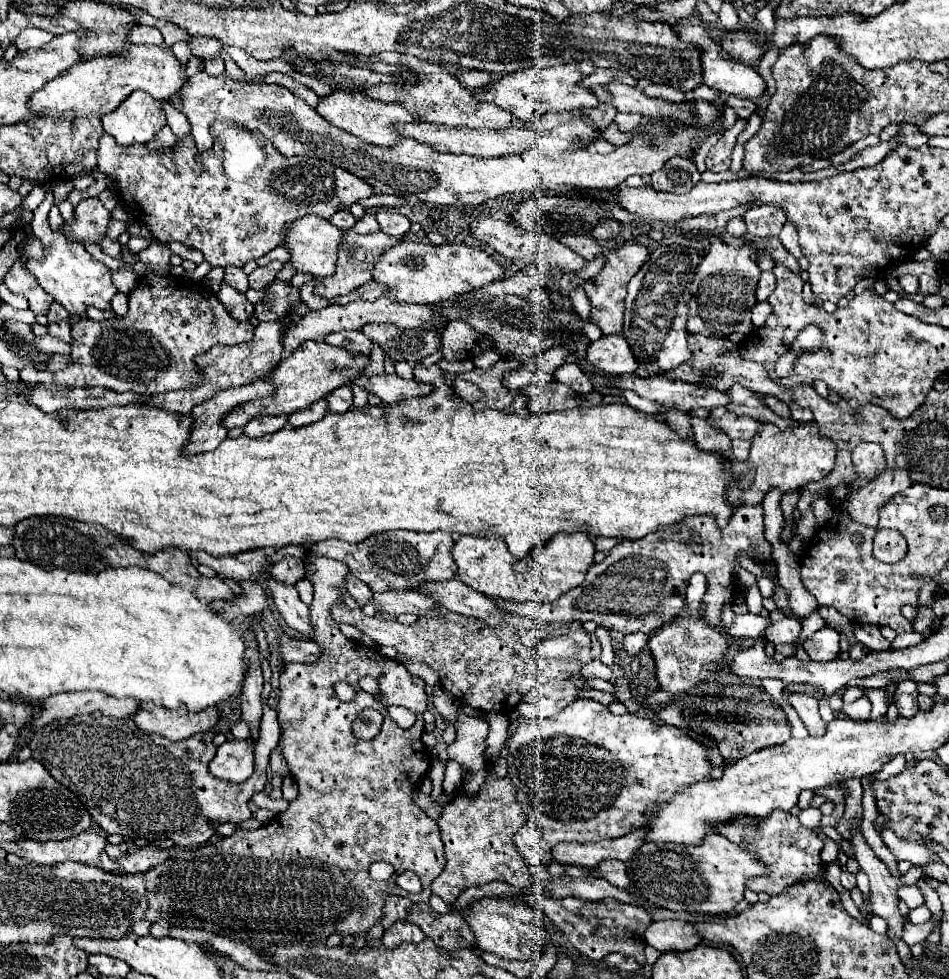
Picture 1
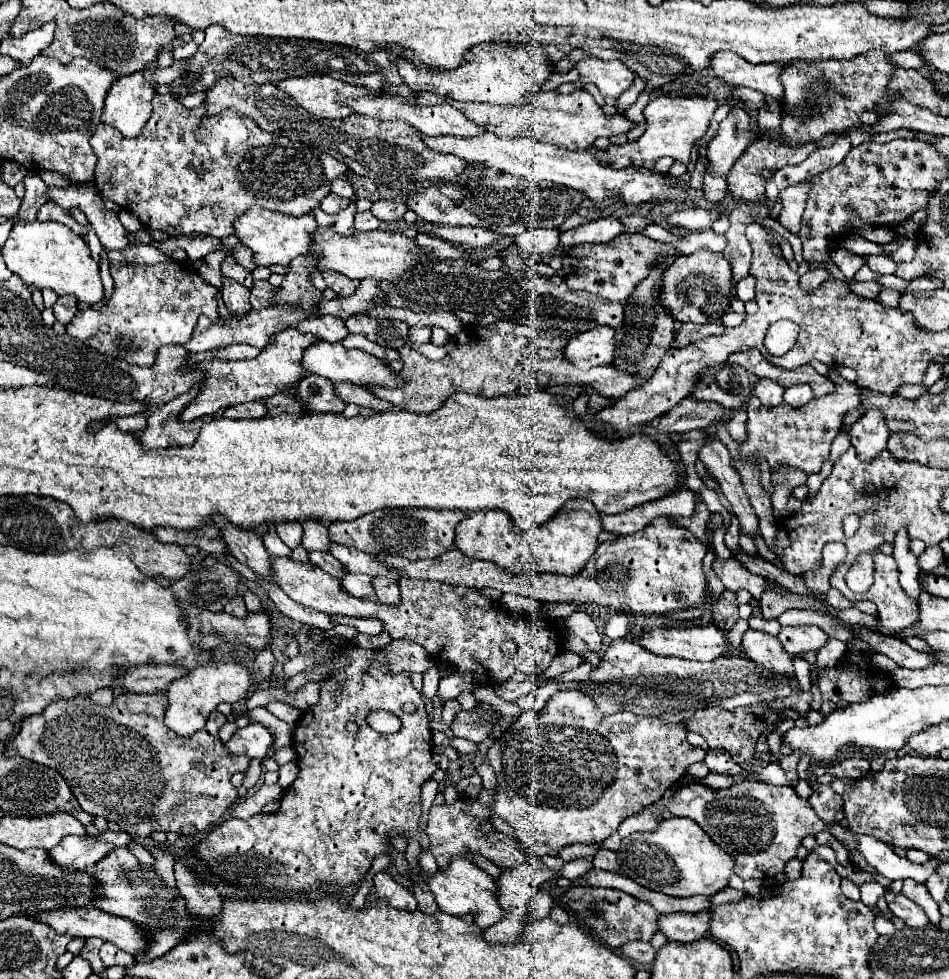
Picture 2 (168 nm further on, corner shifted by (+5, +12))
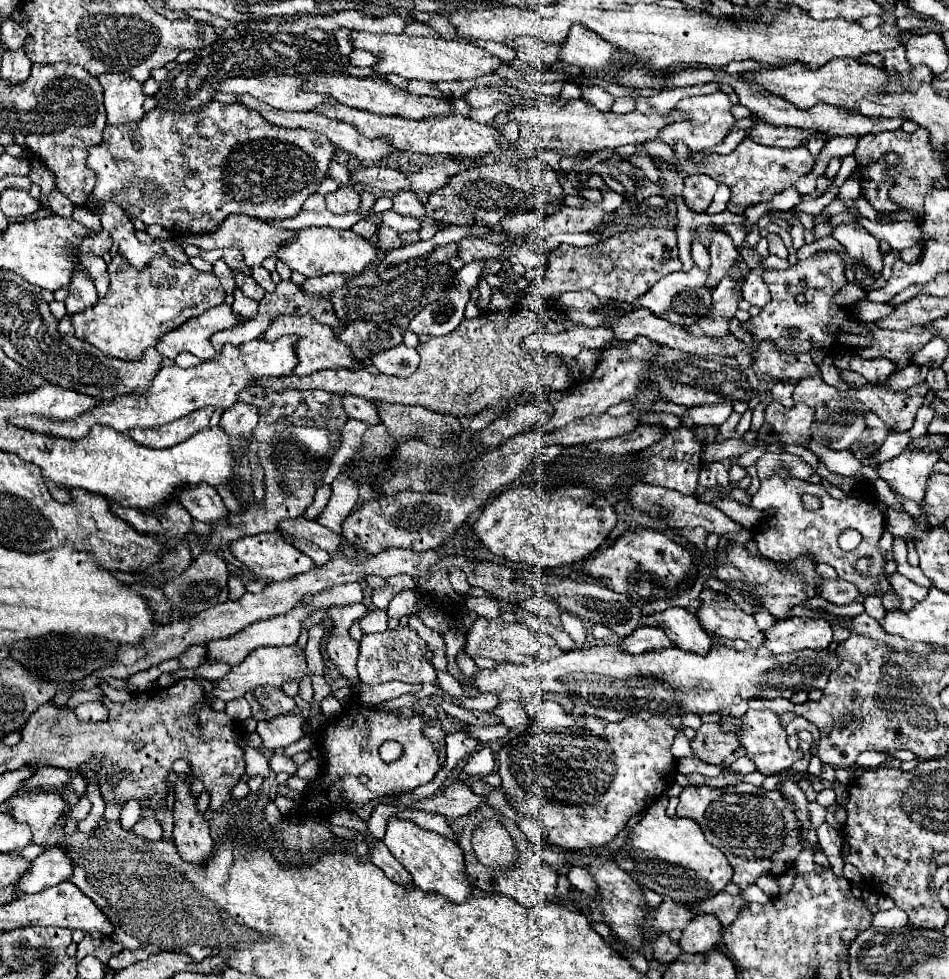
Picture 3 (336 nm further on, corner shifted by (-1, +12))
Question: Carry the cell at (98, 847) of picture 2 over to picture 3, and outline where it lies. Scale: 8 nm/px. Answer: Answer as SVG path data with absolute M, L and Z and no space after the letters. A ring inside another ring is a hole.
M51 847L31 861L31 867L15 883L15 889L21 893L39 893L45 887L67 881L71 873L71 859L63 851L63 847Z

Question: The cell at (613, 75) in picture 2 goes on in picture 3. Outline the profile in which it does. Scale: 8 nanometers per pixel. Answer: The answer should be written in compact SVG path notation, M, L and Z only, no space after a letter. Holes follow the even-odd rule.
M573 25L569 29L567 41L563 41L559 59L563 63L581 67L585 71L601 71L605 73L609 67L613 67L617 55L617 47L613 47L609 41L603 41L597 33L591 33L583 25Z

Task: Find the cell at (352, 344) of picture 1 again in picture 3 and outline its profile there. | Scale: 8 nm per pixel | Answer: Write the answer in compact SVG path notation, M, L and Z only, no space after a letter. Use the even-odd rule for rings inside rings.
M401 343L393 349L387 349L387 353L375 355L373 365L379 369L379 373L395 375L395 377L409 377L413 369L419 365L419 353Z

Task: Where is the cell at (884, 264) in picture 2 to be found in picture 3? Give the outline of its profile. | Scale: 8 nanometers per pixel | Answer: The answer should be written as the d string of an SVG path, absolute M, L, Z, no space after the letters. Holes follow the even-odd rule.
M841 223L837 229L833 229L833 237L855 261L863 259L875 273L883 269L883 253L879 251L879 241L865 227L855 223Z

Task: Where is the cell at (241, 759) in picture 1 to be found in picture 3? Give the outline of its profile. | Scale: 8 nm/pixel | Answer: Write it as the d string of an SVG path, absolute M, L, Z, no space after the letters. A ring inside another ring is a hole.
M279 715L269 721L257 723L257 733L263 739L263 747L277 749L287 747L305 735L305 717L301 715Z

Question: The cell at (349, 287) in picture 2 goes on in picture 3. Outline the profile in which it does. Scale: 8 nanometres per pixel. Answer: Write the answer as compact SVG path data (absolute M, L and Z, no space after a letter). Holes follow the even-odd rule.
M321 275L321 277L313 277L313 279L305 279L301 283L301 289L307 293L323 293L323 291L335 291L341 289L347 283L345 275Z

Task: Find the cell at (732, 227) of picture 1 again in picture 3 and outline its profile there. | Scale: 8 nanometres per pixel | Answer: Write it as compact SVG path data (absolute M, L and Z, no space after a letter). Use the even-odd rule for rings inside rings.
M723 231L715 233L709 253L711 253L711 271L707 277L707 287L713 289L729 273L731 265L735 265L735 261L739 259L739 253L733 241Z

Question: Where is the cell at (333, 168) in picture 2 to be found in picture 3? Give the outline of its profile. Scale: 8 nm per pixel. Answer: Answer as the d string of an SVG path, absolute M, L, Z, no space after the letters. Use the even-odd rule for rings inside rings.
M211 101L191 113L171 113L155 107L139 123L107 125L103 143L89 149L87 167L95 171L97 185L89 195L87 209L95 213L101 203L111 201L131 219L141 219L145 225L157 223L171 235L209 233L209 229L217 229L219 223L233 213L287 219L301 211L305 199L313 195L317 185L327 177L333 153L335 147L323 133L271 125L239 103L225 105Z

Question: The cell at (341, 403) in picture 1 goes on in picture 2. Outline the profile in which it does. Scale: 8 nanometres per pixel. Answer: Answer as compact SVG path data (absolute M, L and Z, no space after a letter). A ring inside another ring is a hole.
M341 381L341 383L335 383L333 385L333 391L339 399L343 399L345 403L355 403L359 407L371 407L375 411L385 411L385 409L393 409L391 403L385 403L377 397L373 397L369 391L365 391L363 387L355 385L355 383L347 383L347 381Z

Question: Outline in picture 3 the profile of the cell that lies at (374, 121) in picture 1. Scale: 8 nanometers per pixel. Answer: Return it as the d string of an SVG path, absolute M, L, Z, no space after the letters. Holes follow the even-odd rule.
M233 77L215 85L215 91L251 95L281 111L311 111L323 95L303 91L303 77Z

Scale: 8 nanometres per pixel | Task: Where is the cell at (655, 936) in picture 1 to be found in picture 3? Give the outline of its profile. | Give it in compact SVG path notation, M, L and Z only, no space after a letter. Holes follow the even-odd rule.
M699 915L683 929L679 945L685 953L707 953L721 939L721 929L723 927L717 917Z

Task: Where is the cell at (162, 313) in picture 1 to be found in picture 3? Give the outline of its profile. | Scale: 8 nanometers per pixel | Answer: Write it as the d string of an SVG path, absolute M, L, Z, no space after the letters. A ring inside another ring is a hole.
M115 255L107 265L109 291L95 305L67 317L75 327L75 337L101 349L103 353L127 361L137 361L145 349L183 321L201 315L209 307L221 305L225 291L215 275L197 271L191 263L157 257L147 269L135 269L125 257Z

